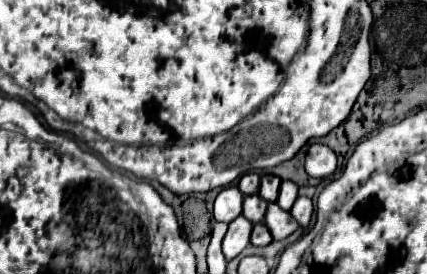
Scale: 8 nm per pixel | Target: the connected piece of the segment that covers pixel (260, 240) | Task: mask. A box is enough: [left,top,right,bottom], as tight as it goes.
[251,223,273,247]

